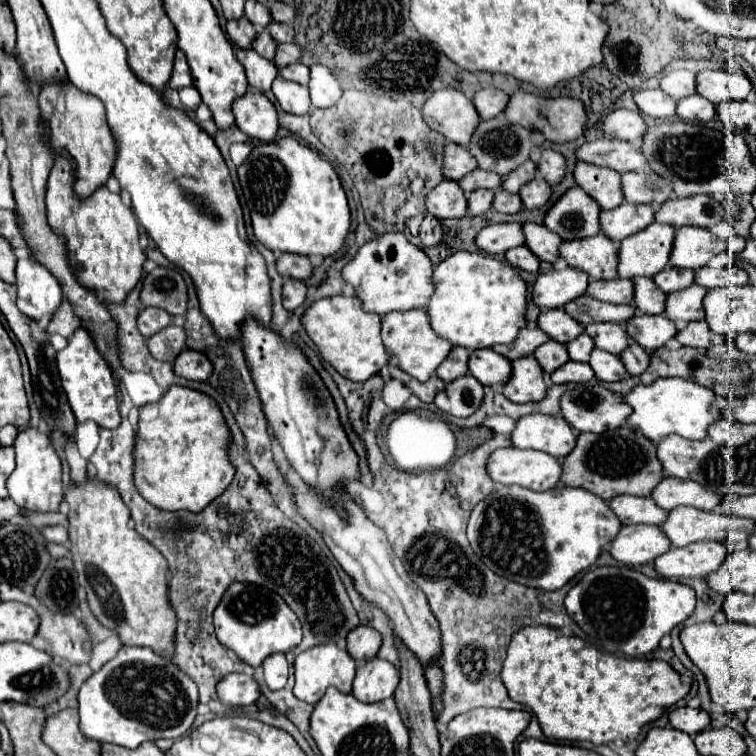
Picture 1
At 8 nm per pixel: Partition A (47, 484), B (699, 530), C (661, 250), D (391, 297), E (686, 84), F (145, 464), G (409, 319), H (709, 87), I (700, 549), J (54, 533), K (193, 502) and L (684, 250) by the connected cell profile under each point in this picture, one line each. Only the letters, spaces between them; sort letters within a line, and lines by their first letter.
A
B
C
D
E
F K
G
H
I
J
L

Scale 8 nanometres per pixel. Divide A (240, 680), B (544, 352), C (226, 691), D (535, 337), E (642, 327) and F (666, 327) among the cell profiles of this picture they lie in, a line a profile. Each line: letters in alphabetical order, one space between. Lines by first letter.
A C
B
D
E F

